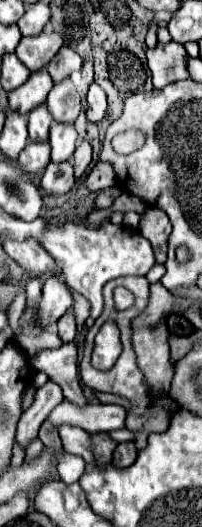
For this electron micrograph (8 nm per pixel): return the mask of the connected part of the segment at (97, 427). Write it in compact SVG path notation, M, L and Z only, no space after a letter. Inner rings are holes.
M69 401L57 405L47 417L55 427L69 423L77 425L89 433L109 433L113 429L125 427L125 411L121 405L87 405L77 407Z

